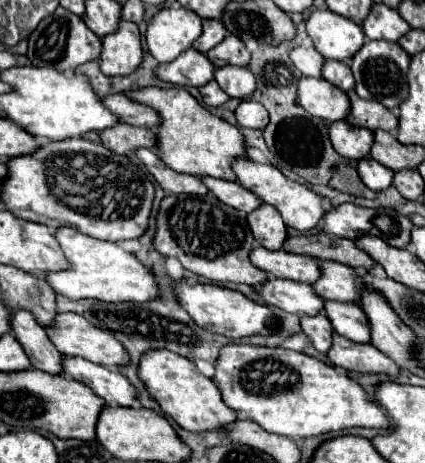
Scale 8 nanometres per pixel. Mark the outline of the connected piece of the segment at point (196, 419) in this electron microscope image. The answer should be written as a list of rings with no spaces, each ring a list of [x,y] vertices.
[[[147,352],[139,364],[139,376],[145,382],[149,394],[159,402],[163,412],[173,418],[183,430],[189,432],[217,432],[237,420],[237,414],[221,400],[219,388],[213,380],[205,378],[191,360],[175,356],[173,352]]]

